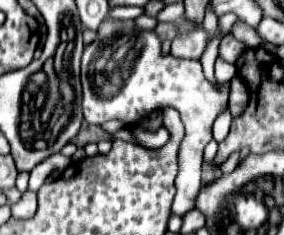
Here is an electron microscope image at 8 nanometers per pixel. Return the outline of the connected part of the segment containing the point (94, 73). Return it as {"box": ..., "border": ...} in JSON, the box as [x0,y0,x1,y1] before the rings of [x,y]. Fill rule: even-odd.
{"box":[82,17,228,215],"border":[[[106,17],[98,31],[96,39],[84,47],[82,55],[82,113],[88,123],[100,125],[104,121],[118,119],[124,123],[124,127],[138,125],[142,119],[150,117],[154,111],[164,111],[166,107],[174,107],[180,113],[180,119],[184,123],[186,135],[180,145],[180,155],[178,155],[178,177],[176,177],[176,197],[172,203],[172,215],[186,215],[186,211],[194,209],[194,195],[200,191],[200,167],[202,167],[202,151],[208,141],[212,141],[212,123],[218,117],[218,113],[228,105],[228,83],[218,83],[216,87],[206,81],[202,73],[200,61],[192,59],[178,59],[172,55],[162,55],[162,43],[160,37],[154,33],[154,29],[138,29],[134,19],[126,21],[114,21]]]}

